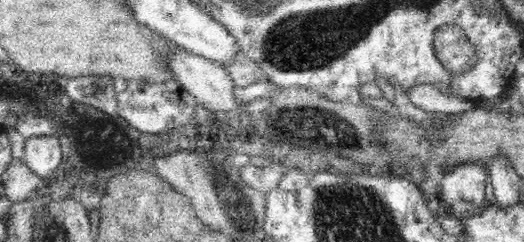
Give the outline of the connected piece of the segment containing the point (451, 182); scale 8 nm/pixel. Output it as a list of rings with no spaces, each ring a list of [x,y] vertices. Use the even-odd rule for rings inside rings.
[[[465,162],[456,165],[449,174],[439,175],[440,200],[443,200],[448,217],[462,219],[467,213],[480,210],[484,203],[484,189],[486,189],[488,174],[486,164]]]

